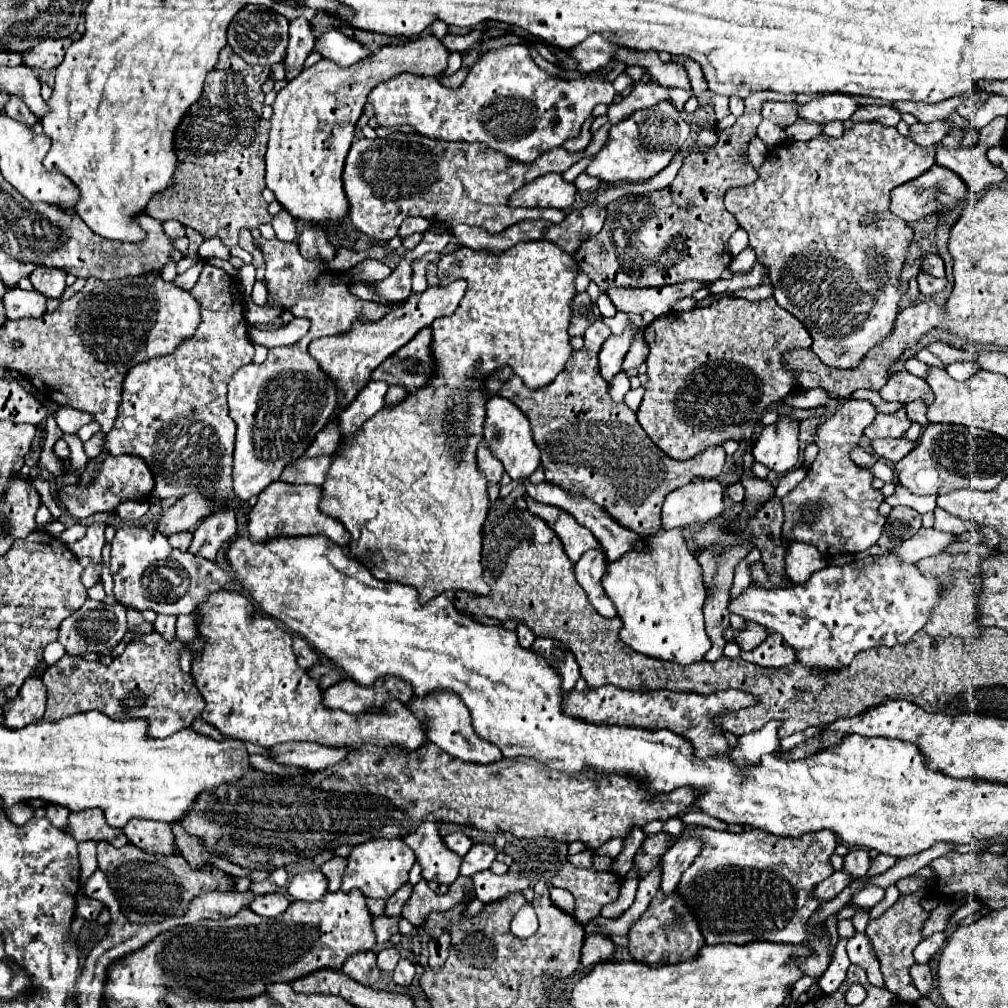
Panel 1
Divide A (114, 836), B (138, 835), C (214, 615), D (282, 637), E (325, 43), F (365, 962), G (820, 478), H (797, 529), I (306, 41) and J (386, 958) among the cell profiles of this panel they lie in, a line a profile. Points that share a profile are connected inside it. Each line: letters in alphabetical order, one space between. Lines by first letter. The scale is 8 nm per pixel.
A
B
C D
E
F
G H
I
J

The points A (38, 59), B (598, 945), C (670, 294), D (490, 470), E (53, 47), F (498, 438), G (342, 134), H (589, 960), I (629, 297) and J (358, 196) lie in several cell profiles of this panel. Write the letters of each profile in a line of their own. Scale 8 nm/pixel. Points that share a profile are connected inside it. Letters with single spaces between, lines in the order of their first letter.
A E
B H
C I
D
F
G
J

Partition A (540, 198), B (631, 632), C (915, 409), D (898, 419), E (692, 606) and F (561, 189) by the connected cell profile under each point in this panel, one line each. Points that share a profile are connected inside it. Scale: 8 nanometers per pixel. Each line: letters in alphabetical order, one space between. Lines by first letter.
A F
B E
C
D

